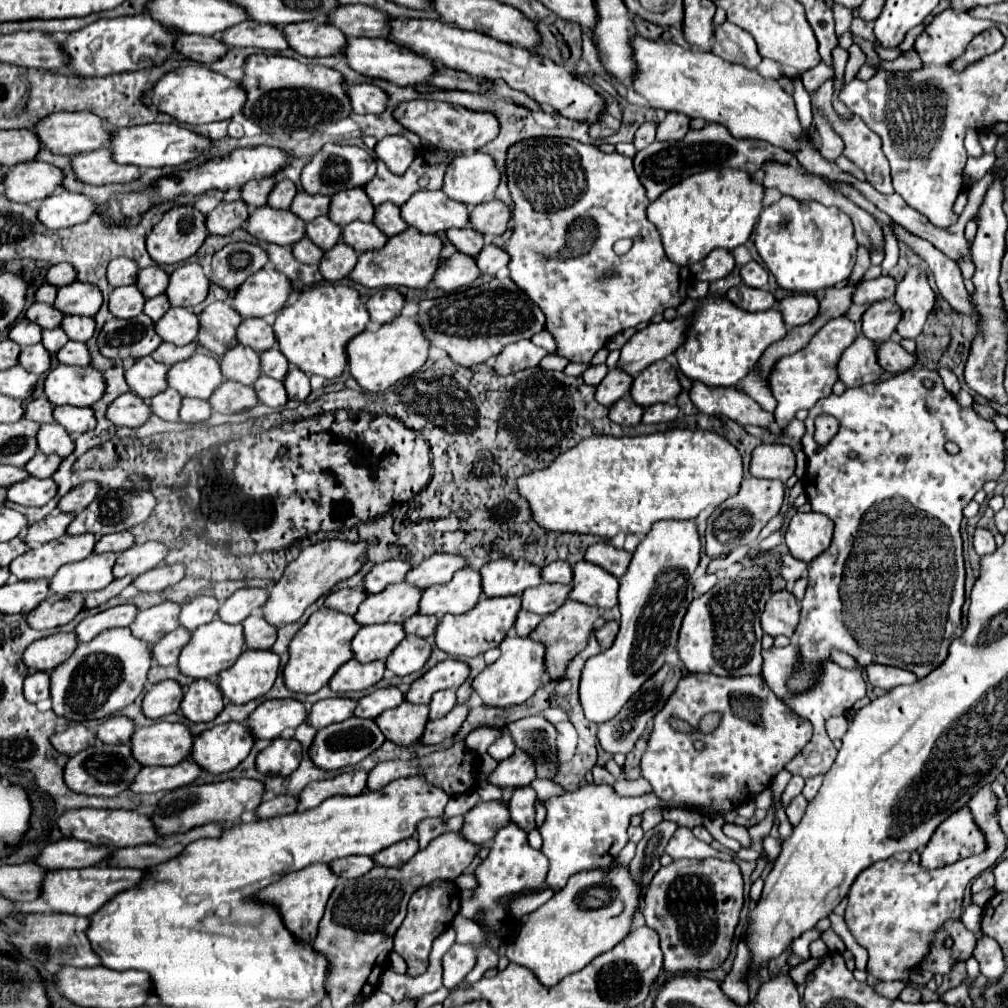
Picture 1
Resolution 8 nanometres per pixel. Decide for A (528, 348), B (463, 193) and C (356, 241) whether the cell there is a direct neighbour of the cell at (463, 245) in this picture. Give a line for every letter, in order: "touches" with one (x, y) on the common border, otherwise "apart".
A: apart
B: apart
C: apart

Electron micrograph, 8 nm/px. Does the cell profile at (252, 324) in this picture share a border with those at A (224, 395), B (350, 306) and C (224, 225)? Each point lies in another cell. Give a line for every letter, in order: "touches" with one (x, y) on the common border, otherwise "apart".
A: apart
B: touches (275, 335)
C: apart

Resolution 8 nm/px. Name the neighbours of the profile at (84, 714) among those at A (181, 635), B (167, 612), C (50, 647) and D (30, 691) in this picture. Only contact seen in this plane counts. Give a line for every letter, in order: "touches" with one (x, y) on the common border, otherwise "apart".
A: touches (151, 654)
B: touches (137, 637)
C: touches (66, 659)
D: touches (49, 685)

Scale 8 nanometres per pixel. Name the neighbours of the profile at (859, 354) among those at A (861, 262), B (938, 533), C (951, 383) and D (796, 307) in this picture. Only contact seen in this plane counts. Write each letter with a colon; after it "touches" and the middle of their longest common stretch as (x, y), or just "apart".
A: apart
B: touches (862, 385)
C: apart
D: apart

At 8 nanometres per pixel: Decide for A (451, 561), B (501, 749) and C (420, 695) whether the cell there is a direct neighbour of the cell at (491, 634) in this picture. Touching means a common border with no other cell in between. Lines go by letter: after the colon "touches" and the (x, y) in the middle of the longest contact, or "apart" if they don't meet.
A: apart
B: apart
C: touches (457, 658)

